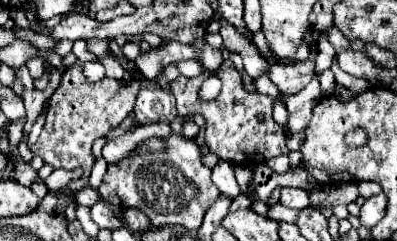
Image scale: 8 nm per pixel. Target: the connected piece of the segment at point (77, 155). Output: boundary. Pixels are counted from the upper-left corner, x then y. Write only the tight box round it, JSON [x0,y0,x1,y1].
[30,63,140,191]

